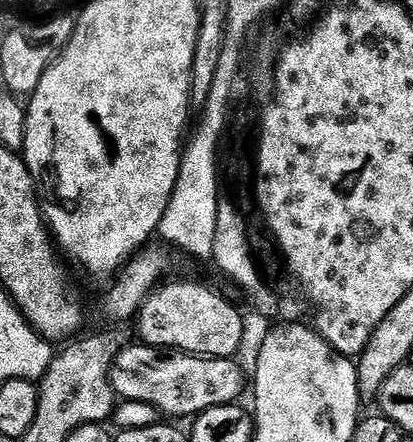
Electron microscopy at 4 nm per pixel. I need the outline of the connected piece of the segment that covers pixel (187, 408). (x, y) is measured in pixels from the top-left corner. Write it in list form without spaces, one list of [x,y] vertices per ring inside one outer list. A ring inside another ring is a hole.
[[[137,343],[138,345],[130,345],[127,349],[119,348],[114,358],[114,364],[110,366],[110,383],[114,387],[115,394],[119,398],[128,401],[139,401],[140,403],[148,403],[152,407],[156,407],[159,414],[168,416],[170,419],[178,419],[174,417],[187,417],[187,419],[193,418],[195,415],[205,411],[205,409],[211,409],[217,405],[232,405],[239,400],[238,396],[242,393],[242,369],[237,365],[237,360],[234,359],[219,359],[216,357],[196,357],[192,353],[179,353],[177,351],[167,351],[164,349],[155,349],[153,345],[145,343]]]

